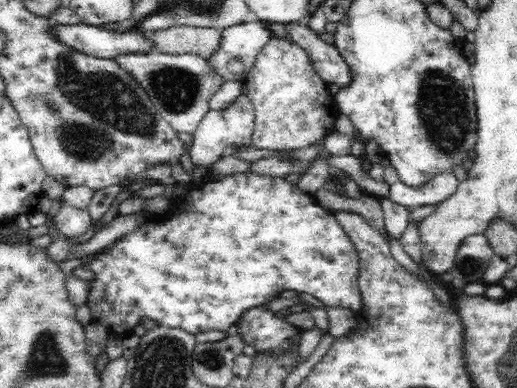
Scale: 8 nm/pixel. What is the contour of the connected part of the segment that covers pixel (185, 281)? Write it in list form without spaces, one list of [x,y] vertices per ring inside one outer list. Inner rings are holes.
[[[248,171],[246,174],[236,174],[236,176],[229,175],[228,178],[222,178],[222,180],[210,180],[206,184],[202,182],[202,186],[190,186],[190,192],[184,202],[190,206],[188,212],[174,214],[166,222],[158,222],[158,224],[148,222],[140,230],[136,230],[136,232],[124,236],[122,240],[118,240],[116,244],[112,244],[108,248],[108,256],[102,254],[88,266],[92,272],[96,272],[96,278],[90,284],[90,294],[88,294],[86,302],[93,314],[91,322],[110,328],[112,334],[128,334],[136,324],[140,324],[140,320],[144,316],[152,318],[160,327],[180,328],[182,331],[194,335],[199,332],[208,332],[208,330],[228,330],[234,322],[241,319],[248,309],[260,307],[260,304],[280,297],[282,290],[311,294],[320,300],[326,309],[340,307],[355,313],[360,310],[362,296],[360,296],[358,289],[359,257],[351,241],[343,232],[339,222],[336,221],[334,213],[322,209],[312,194],[303,193],[296,184],[290,183],[285,177],[258,176],[252,171]]]

